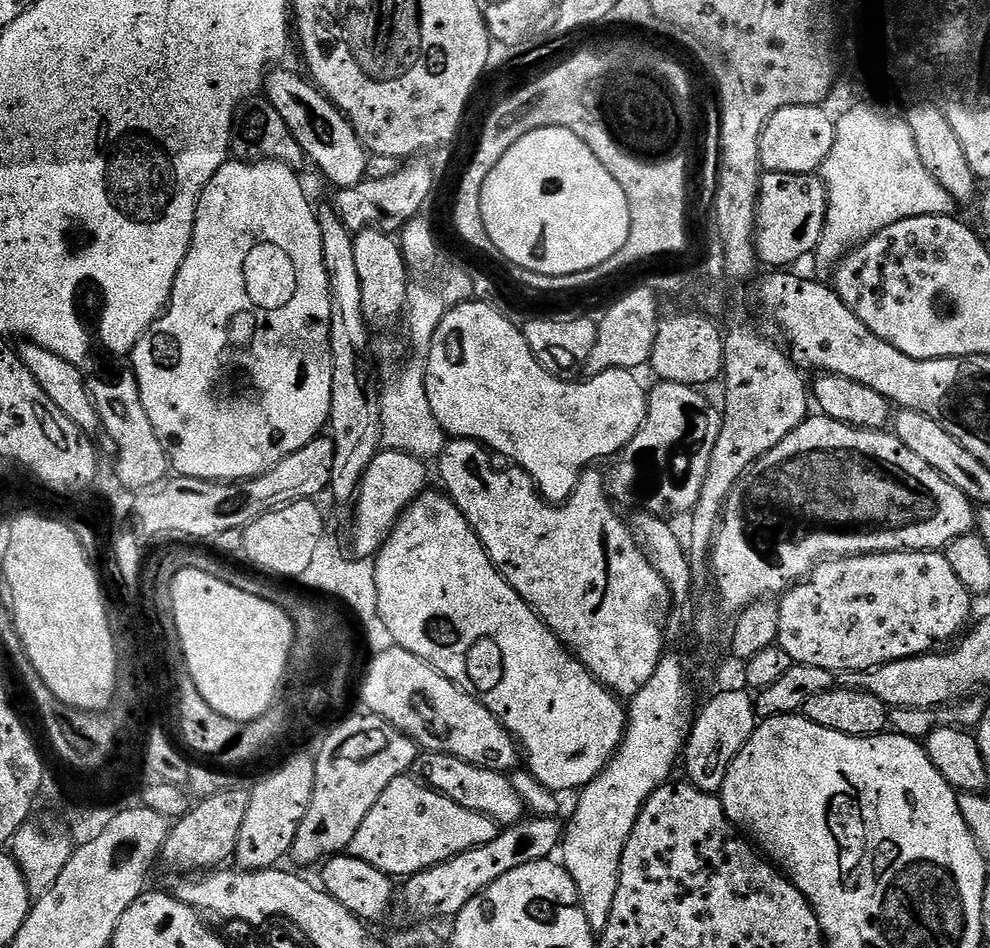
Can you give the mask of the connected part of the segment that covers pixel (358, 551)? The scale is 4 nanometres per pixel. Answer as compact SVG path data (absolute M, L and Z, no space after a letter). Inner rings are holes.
M381 450L370 462L354 501L356 517L352 520L352 552L357 560L371 561L388 541L392 527L405 511L429 487L425 461L410 454Z

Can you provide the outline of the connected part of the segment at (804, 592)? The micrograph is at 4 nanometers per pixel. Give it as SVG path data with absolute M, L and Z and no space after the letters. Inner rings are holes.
M943 551L934 552L875 552L869 556L843 556L841 560L825 560L817 564L812 572L798 584L793 584L778 600L778 634L776 644L786 654L790 654L793 664L806 666L822 666L822 670L830 670L837 674L841 672L868 672L880 664L888 664L892 660L901 660L911 656L923 656L924 653L933 651L939 640L948 640L968 620L972 612L973 593L958 582L958 574L946 562Z

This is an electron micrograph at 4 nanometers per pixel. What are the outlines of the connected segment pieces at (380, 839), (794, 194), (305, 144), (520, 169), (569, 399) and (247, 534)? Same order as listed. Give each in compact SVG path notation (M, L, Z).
M405 774L394 778L394 782L382 790L370 814L362 818L362 826L358 826L358 834L354 834L346 852L388 876L407 878L466 850L494 842L497 831L498 826L488 816L466 810L466 806L458 806L458 802L450 802L450 798Z
M764 172L760 177L760 202L756 213L756 255L761 265L788 270L803 256L811 257L822 238L828 209L828 191L819 175Z
M284 66L273 67L265 75L263 95L270 106L282 114L282 122L286 122L298 146L302 146L305 157L333 184L333 189L353 188L366 177L369 153L353 130L352 123L311 79L303 80L298 73L280 67Z
M539 128L514 142L502 162L490 170L480 195L480 213L490 234L493 249L512 263L513 269L525 268L534 274L565 276L602 266L606 258L614 258L626 238L630 238L630 206L622 186L614 182L614 174L594 158L594 150L565 128Z
M486 303L459 304L438 322L424 374L430 410L449 437L474 440L485 449L502 454L536 483L548 503L565 504L581 474L591 469L595 460L615 457L638 434L648 413L648 392L640 385L636 377L639 375L627 368L597 372L588 378L592 380L567 384L567 379L547 372L534 358L522 329L510 322L508 314Z
M311 499L299 500L293 504L282 504L279 508L272 508L266 514L262 514L257 520L243 528L242 556L257 568L253 568L257 573L267 574L272 578L280 578L276 576L302 577L309 568L309 561L316 550L317 541L321 540L326 532L324 516L316 503L315 499Z

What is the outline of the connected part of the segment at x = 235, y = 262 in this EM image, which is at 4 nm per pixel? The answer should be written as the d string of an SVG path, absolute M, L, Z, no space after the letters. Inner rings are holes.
M232 158L229 159L227 164L223 164L220 167L218 174L214 174L214 178L210 178L206 190L202 190L202 194L200 195L190 250L178 270L178 278L174 278L172 299L168 307L164 309L164 313L150 325L144 337L136 343L135 350L130 354L130 361L132 360L133 368L131 368L131 371L136 378L136 385L142 398L142 406L146 406L146 418L150 418L150 426L154 426L154 434L158 434L158 442L162 442L164 453L168 455L169 465L179 475L198 478L199 480L222 480L225 482L249 480L255 476L266 474L274 466L278 466L278 462L282 462L282 458L286 458L290 454L302 450L302 446L306 446L311 440L316 439L317 436L321 435L329 427L328 415L330 414L330 390L332 389L332 355L330 354L330 310L332 309L332 295L330 294L330 282L326 274L326 266L322 262L322 230L316 221L317 209L315 207L312 208L307 194L304 193L304 184L296 176L299 176L297 169L286 166L277 160L245 162Z

